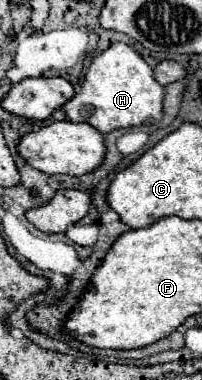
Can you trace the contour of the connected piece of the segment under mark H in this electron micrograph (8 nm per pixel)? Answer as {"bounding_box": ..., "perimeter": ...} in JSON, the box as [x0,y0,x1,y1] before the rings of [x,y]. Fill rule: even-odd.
{"bounding_box":[63,42,165,134],"perimeter":[[[119,42],[93,58],[83,78],[81,92],[63,104],[63,112],[67,120],[91,124],[101,134],[107,134],[115,128],[161,122],[163,92],[165,88],[153,78],[153,68],[131,46]]]}

